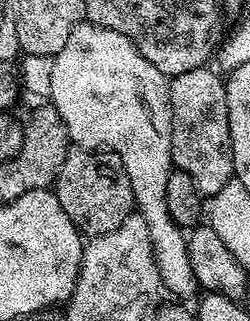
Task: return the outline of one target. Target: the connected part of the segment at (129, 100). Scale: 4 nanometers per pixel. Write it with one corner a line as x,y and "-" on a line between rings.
87,20
70,32
66,48
52,58
52,75
50,76
50,104
62,118
69,139
79,149
120,157
126,176
130,176
130,188
134,192
135,209
144,215
146,228
150,228
150,244
154,248
154,260
160,273
163,289
177,294
177,299
195,299
198,294
196,277
190,268
188,239
185,231
166,212
166,180
170,180
172,165
172,109
168,99
169,79
146,56
142,56
122,32
110,28
95,26

